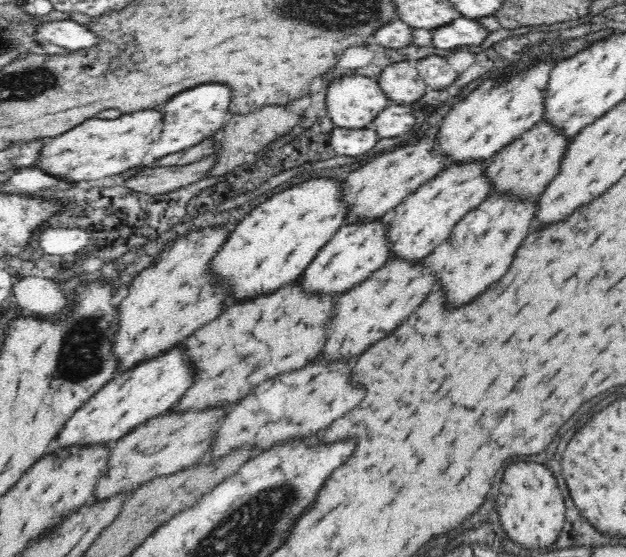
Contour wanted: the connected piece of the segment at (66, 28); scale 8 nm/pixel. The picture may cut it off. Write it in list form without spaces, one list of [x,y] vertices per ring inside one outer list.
[[[64,19],[42,23],[38,27],[37,35],[46,43],[76,51],[94,47],[100,41],[96,39],[97,35],[92,33],[85,25],[79,25],[71,19]]]

